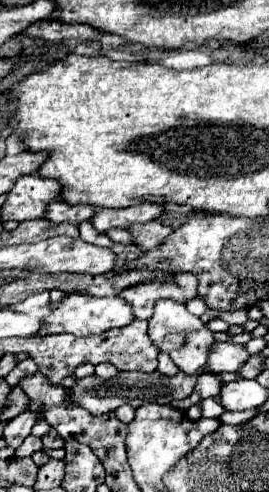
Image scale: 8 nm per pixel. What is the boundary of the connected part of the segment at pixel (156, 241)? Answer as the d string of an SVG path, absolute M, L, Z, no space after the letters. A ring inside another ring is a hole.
M153 220L145 224L135 224L129 228L129 232L135 236L137 246L141 246L143 250L151 250L151 248L159 248L165 242L165 238L173 232L173 228Z

